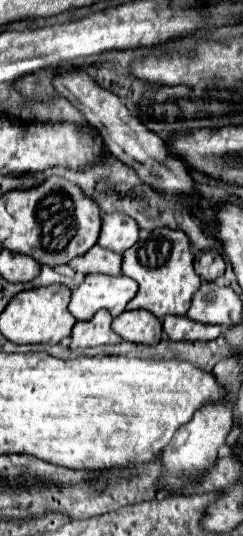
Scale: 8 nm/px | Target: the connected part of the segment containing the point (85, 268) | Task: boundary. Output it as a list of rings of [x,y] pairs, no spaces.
[[[95,244],[87,254],[77,256],[69,262],[69,266],[75,272],[81,274],[109,274],[109,276],[119,276],[121,274],[121,254],[109,252]]]

